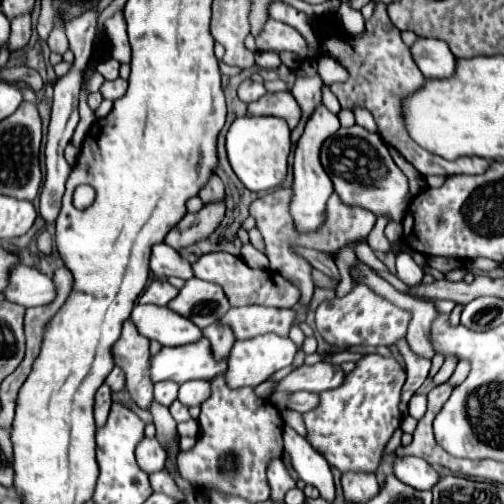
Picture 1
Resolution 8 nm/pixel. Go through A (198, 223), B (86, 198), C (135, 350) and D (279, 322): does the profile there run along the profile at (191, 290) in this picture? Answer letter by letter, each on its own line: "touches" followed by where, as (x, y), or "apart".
A: apart
B: apart
C: apart
D: touches (225, 313)

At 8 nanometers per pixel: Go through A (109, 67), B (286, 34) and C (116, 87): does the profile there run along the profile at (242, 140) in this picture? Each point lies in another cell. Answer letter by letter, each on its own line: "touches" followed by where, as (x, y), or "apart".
A: apart
B: apart
C: apart

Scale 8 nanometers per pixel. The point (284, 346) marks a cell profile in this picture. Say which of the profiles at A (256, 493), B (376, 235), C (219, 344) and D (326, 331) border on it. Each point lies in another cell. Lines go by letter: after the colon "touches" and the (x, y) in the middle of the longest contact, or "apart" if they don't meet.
A: touches (234, 388)
B: apart
C: touches (230, 350)
D: apart

